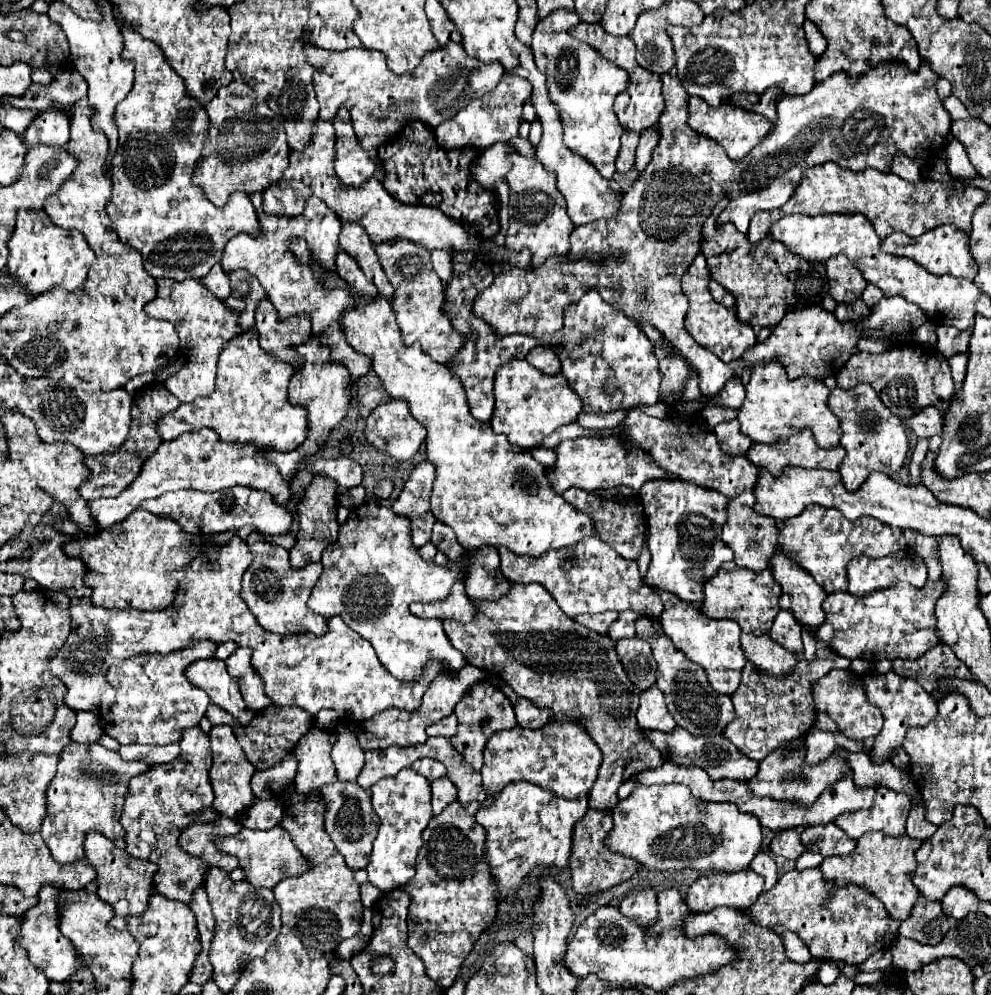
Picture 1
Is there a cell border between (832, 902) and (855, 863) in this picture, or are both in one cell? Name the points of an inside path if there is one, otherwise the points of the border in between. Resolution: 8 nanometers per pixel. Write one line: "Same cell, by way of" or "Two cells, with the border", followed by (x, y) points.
Two cells, with the border (820, 868), (824, 879), (831, 881), (834, 889), (847, 886), (860, 886), (867, 889), (880, 899), (894, 919), (902, 921)

